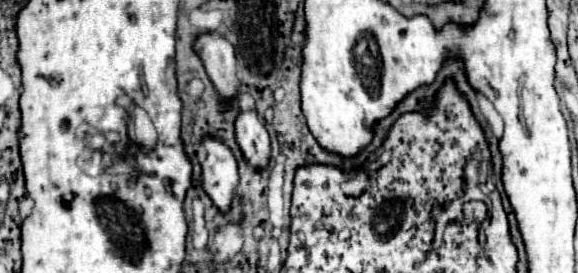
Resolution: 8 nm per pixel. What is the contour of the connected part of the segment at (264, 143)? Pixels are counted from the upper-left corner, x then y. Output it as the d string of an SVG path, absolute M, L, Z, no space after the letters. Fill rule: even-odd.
M256 109L240 111L236 119L236 141L254 167L266 167L270 159L270 137Z

